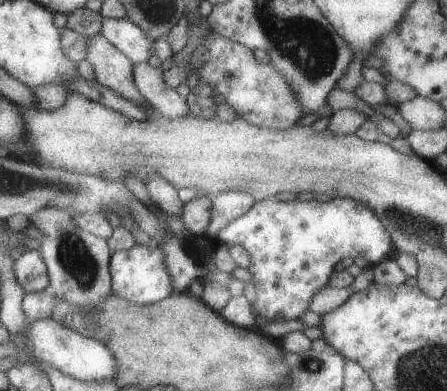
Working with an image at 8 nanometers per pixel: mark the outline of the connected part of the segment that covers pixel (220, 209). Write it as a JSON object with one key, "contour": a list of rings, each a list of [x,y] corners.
{"contour":[[[226,191],[213,199],[213,217],[207,230],[207,238],[213,242],[219,232],[233,220],[247,215],[257,200],[244,191]]]}

